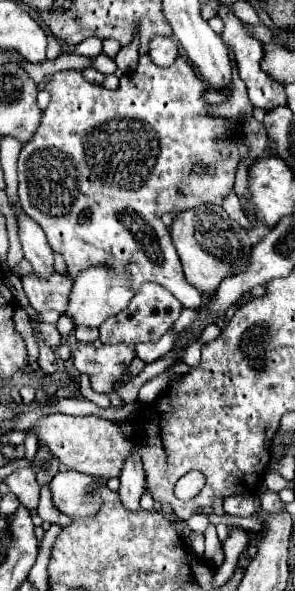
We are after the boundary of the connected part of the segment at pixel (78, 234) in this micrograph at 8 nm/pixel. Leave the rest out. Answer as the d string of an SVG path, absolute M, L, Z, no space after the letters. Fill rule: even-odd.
M142 55L140 63L138 63L138 69L134 73L124 75L120 79L118 91L108 91L102 85L92 85L92 83L84 81L80 71L60 71L60 73L48 75L44 89L50 93L50 105L42 113L42 121L38 125L38 131L34 133L34 139L30 139L22 147L22 151L20 151L20 159L18 159L18 181L20 181L18 197L20 197L20 203L26 209L26 213L46 231L50 247L54 251L62 253L62 257L64 257L72 277L76 277L76 273L86 269L88 265L110 263L114 269L118 269L118 271L126 269L130 273L131 287L134 287L134 289L138 289L146 281L154 281L154 283L166 287L184 305L184 309L200 309L204 295L198 289L188 285L188 281L186 281L186 277L182 273L182 265L180 265L180 259L176 255L176 249L172 245L170 231L162 223L160 217L166 211L184 211L184 209L196 207L200 203L216 203L216 205L220 205L222 197L234 185L234 175L236 175L236 167L238 167L238 151L236 151L236 145L234 145L232 147L232 155L228 159L224 159L224 157L220 157L220 153L214 147L214 139L216 137L228 137L228 131L226 131L226 123L222 119L214 119L214 117L208 115L208 103L202 101L202 93L206 91L206 83L194 73L194 69L182 57L178 57L176 63L170 65L170 67L158 67L158 65L152 63L152 59L148 55ZM196 163L212 165L212 167L216 167L216 173L212 177L206 175L206 173L196 175L196 173L192 173L192 167Z

